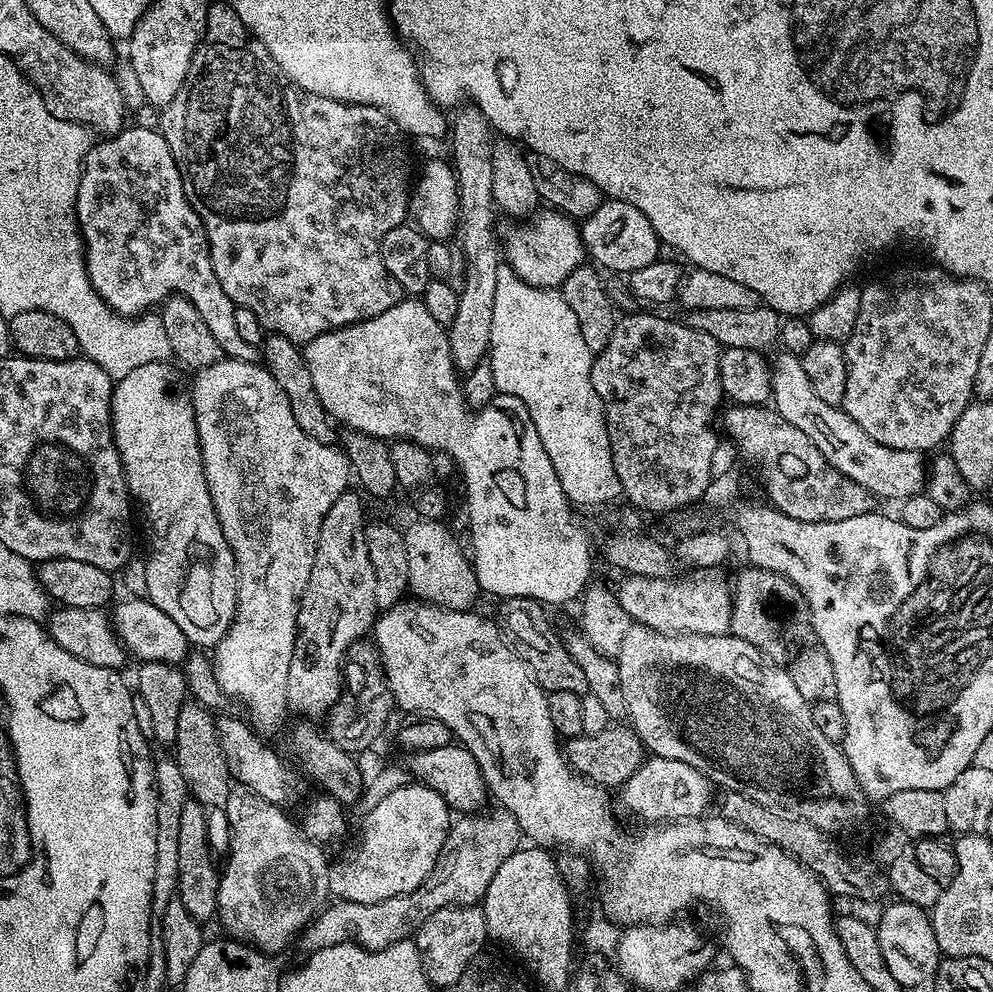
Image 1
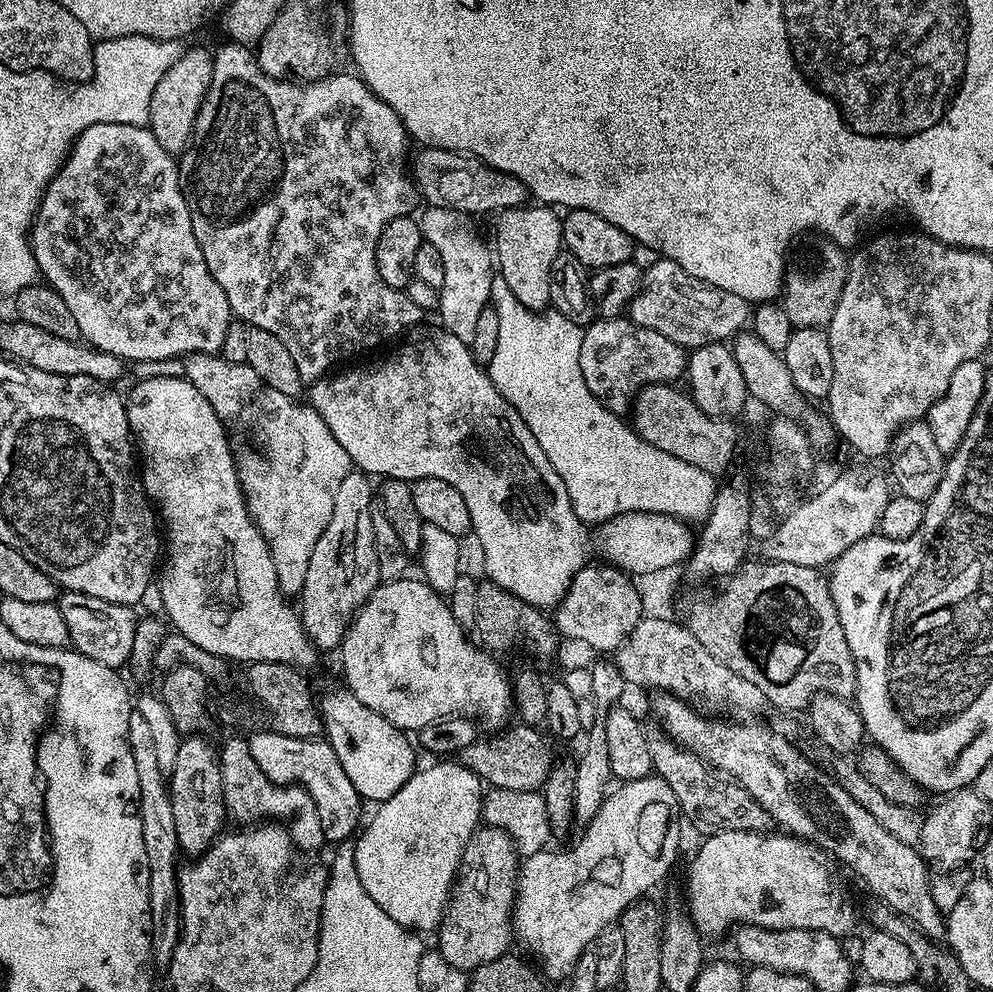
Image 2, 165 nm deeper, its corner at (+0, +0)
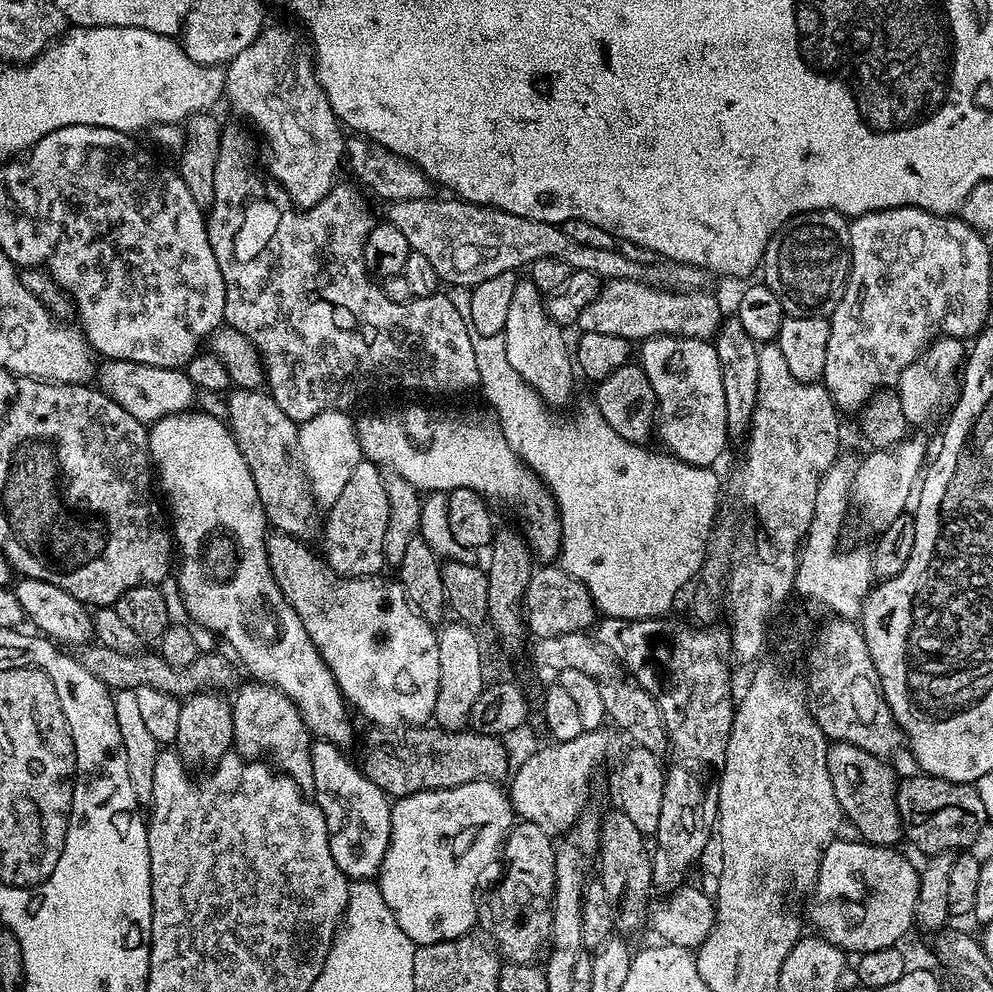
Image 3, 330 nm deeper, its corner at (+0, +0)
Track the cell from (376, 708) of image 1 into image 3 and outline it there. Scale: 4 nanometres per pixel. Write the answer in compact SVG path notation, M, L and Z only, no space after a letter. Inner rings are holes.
M92 642L79 649L78 659L82 666L86 666L86 670L90 670L90 674L94 674L94 678L98 678L98 682L102 682L110 690L130 692L142 686L154 686L154 690L162 690L162 694L187 698L199 692L237 687L237 665L231 659L228 661L226 657L219 656L218 653L216 650L201 652L198 658L194 658L194 662L190 662L190 666L179 668L170 666L170 662L166 662L166 658L162 658L155 651L141 650L134 654L118 654L118 650L110 650L110 646Z

